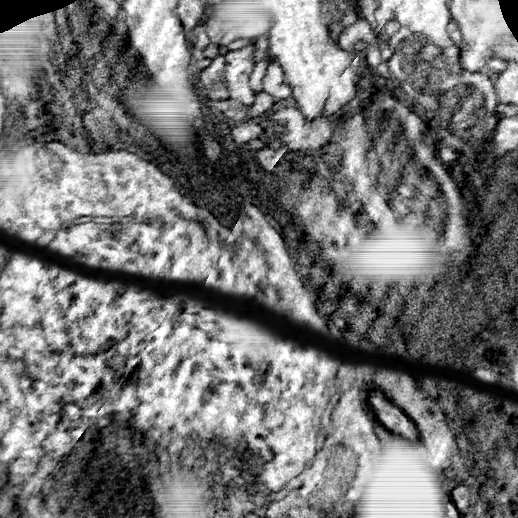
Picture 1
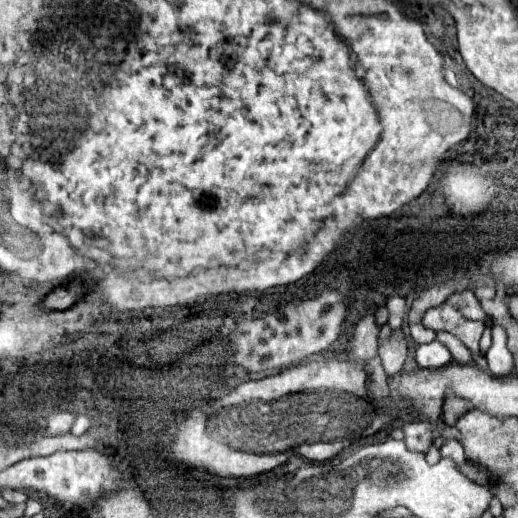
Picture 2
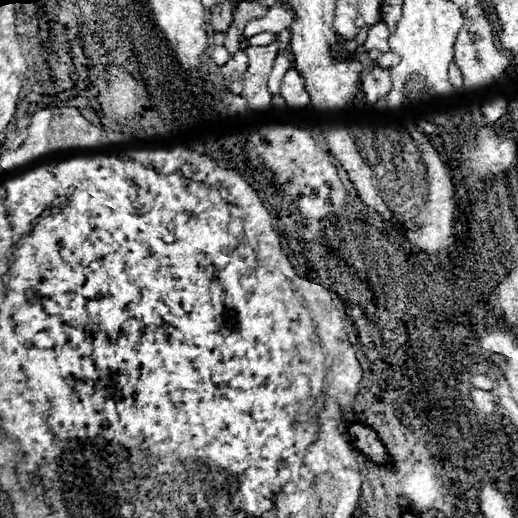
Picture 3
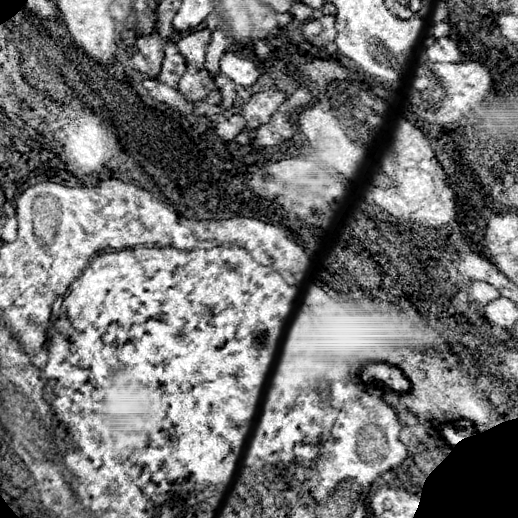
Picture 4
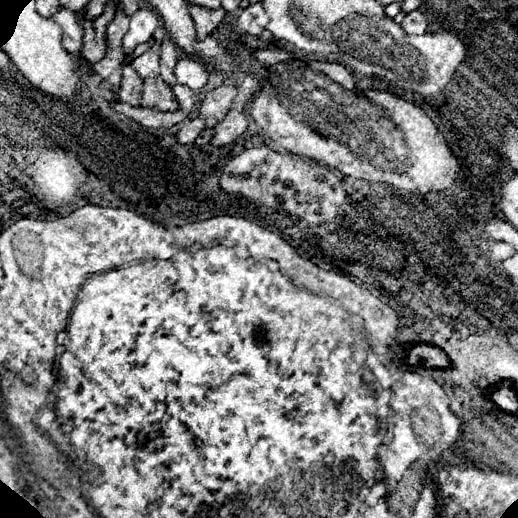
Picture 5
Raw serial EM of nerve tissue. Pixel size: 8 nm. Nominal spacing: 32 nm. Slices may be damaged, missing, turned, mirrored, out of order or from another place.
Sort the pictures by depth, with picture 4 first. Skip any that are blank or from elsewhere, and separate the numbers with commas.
4, 5, 2, 3, 1

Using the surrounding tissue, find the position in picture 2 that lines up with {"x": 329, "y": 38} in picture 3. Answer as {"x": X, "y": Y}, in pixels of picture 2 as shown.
{"x": 465, "y": 402}

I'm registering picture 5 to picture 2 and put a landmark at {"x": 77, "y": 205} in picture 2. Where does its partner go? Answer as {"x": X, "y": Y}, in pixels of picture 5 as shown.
{"x": 362, "y": 418}

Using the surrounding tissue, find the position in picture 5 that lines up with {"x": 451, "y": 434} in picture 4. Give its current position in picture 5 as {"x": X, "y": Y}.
{"x": 493, "y": 396}

